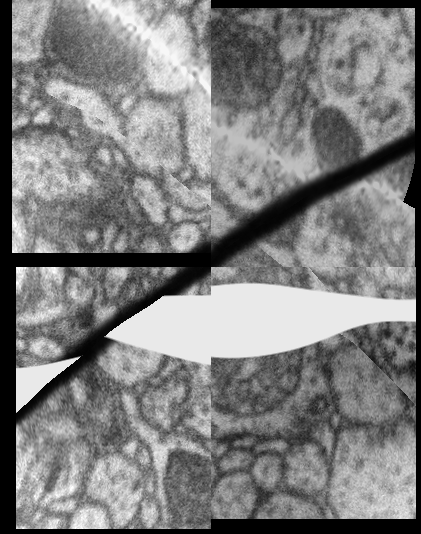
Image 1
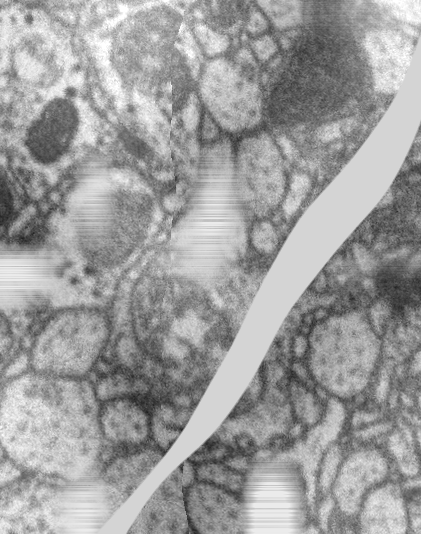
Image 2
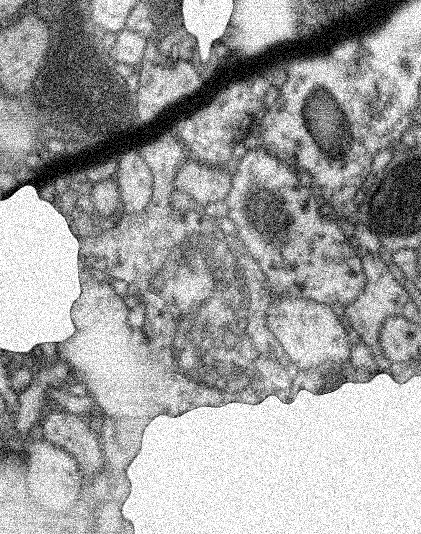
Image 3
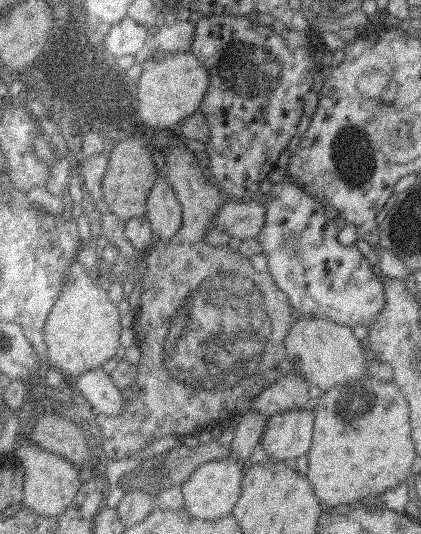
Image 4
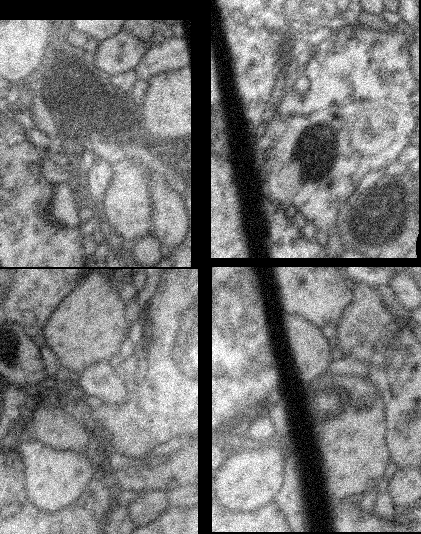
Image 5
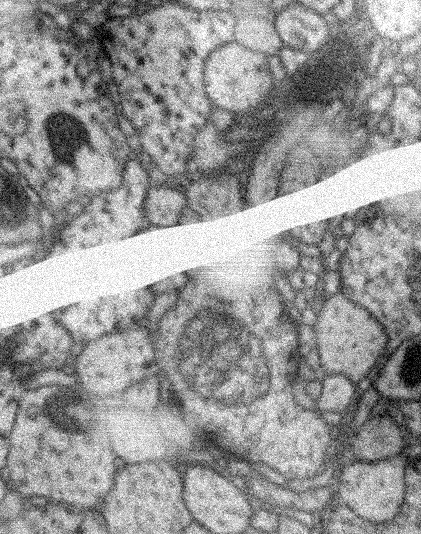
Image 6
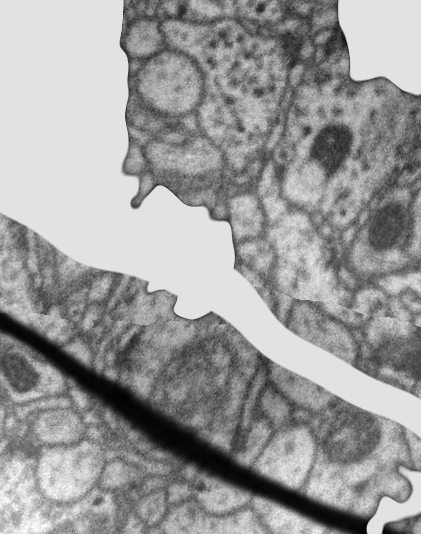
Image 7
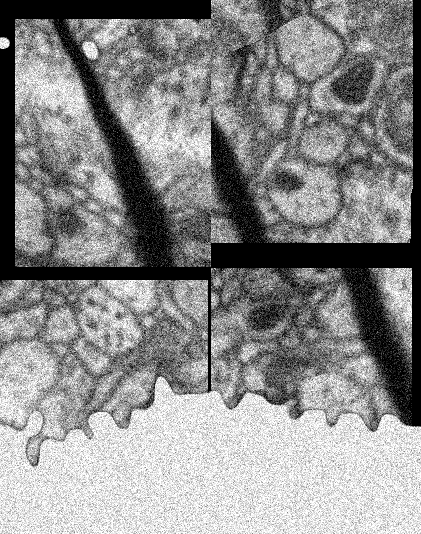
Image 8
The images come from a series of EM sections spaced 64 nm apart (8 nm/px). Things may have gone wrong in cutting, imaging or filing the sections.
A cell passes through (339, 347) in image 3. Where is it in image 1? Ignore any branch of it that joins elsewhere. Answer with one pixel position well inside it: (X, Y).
(363, 382)

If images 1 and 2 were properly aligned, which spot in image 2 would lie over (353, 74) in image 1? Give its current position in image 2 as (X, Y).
(37, 70)

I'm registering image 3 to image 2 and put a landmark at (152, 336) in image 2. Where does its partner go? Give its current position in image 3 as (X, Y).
(233, 331)

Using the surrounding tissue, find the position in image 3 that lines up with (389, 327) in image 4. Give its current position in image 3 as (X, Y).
(365, 303)

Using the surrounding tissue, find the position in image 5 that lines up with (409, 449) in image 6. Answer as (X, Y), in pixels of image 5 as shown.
(18, 436)

